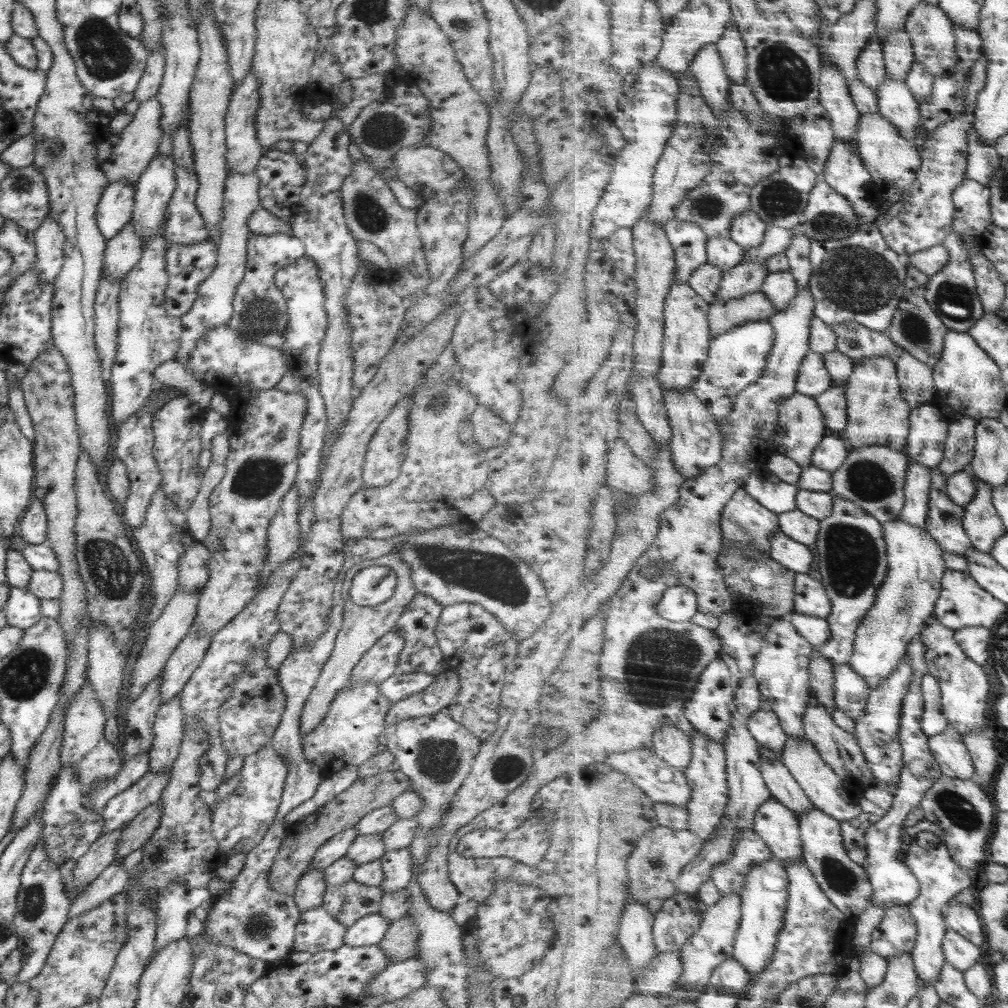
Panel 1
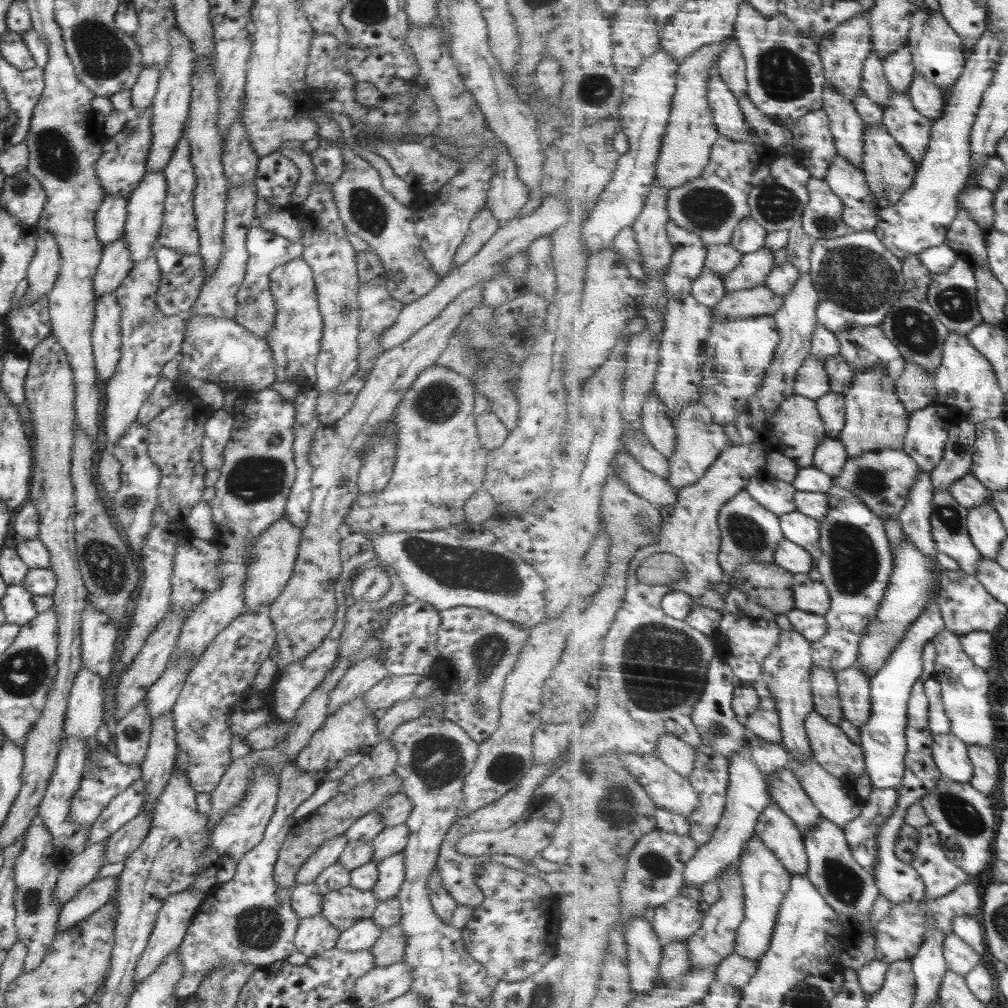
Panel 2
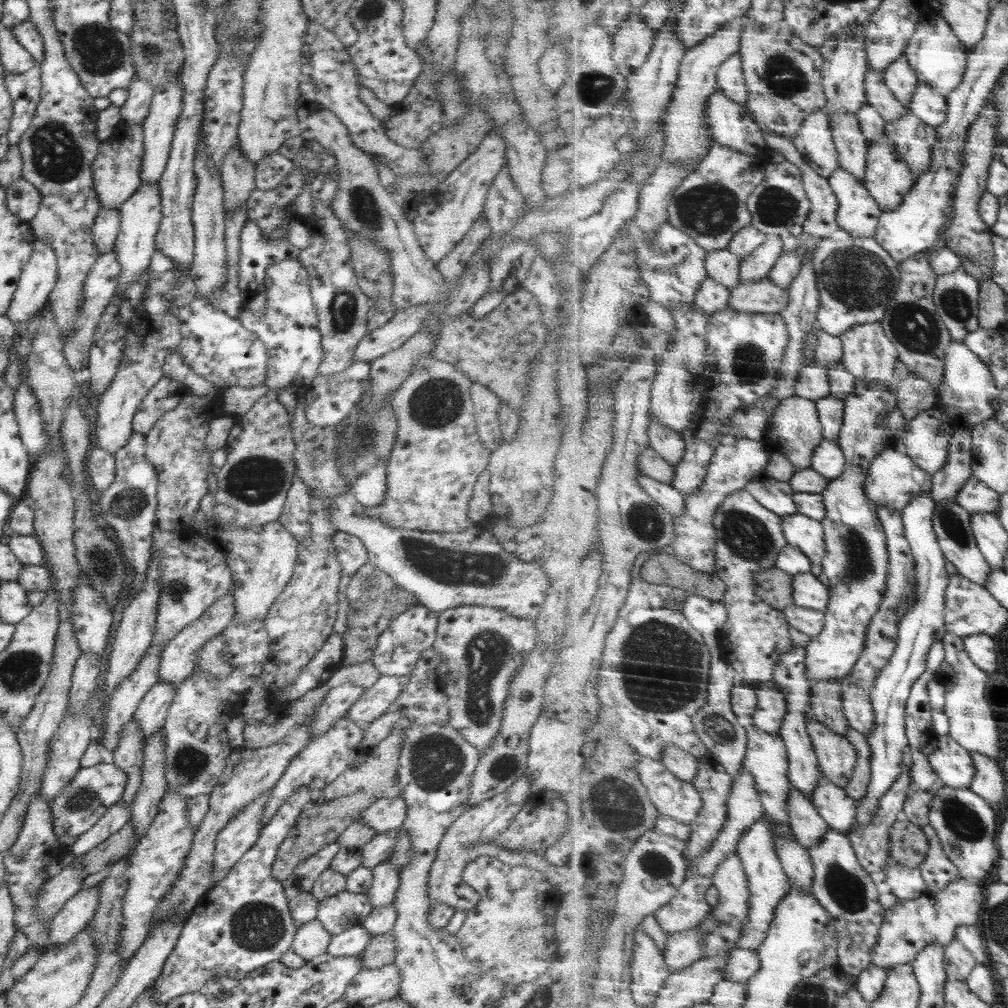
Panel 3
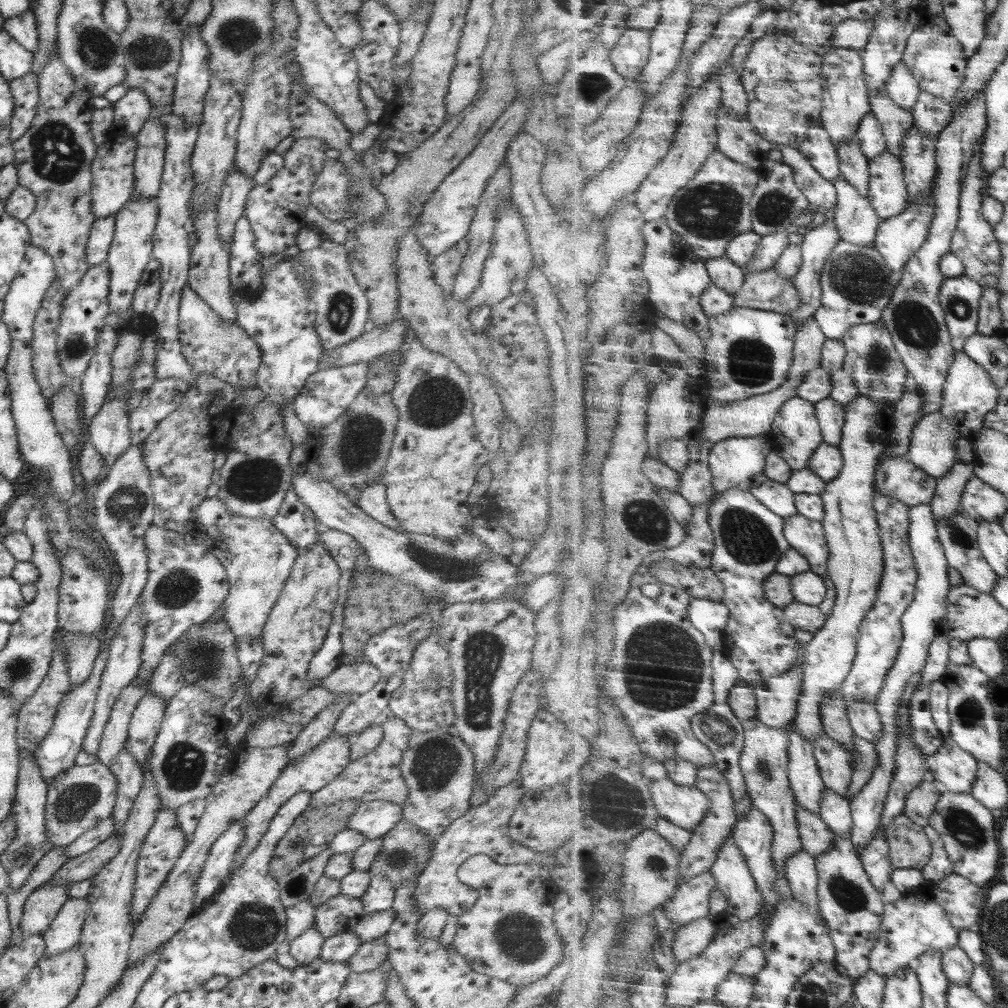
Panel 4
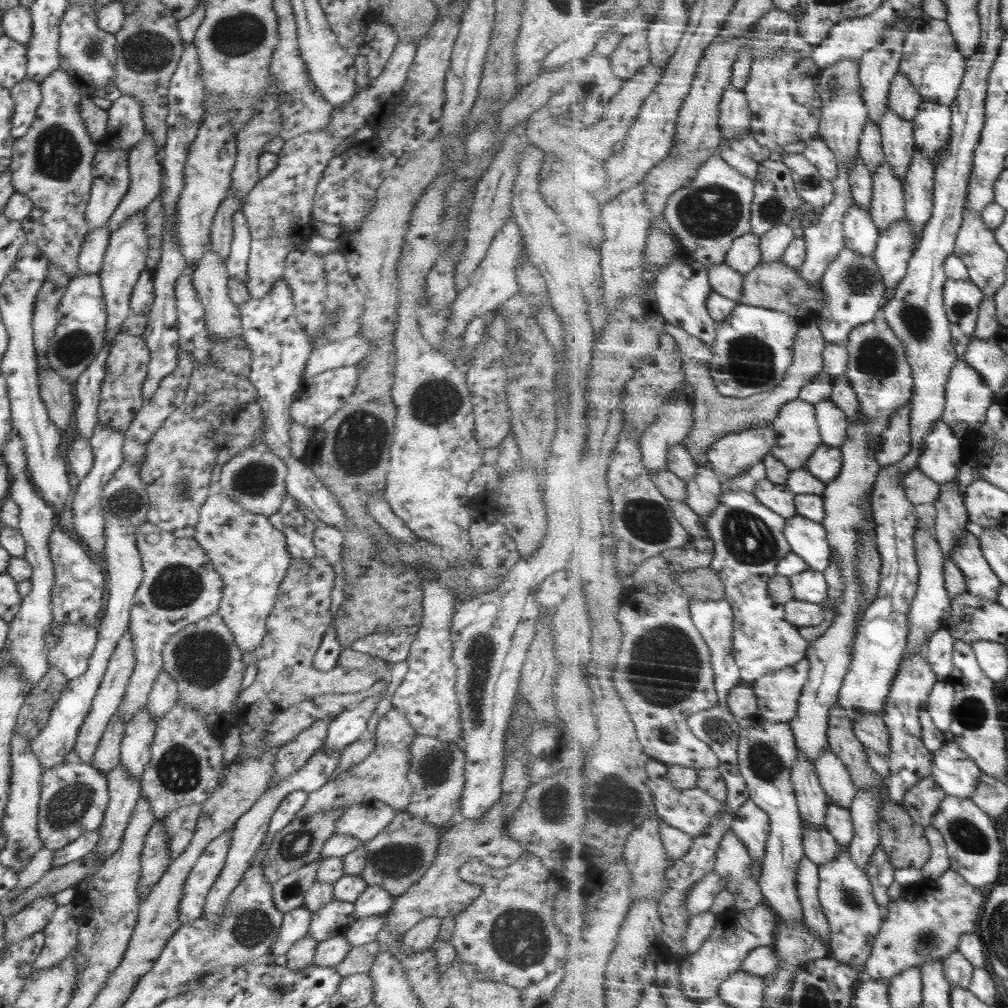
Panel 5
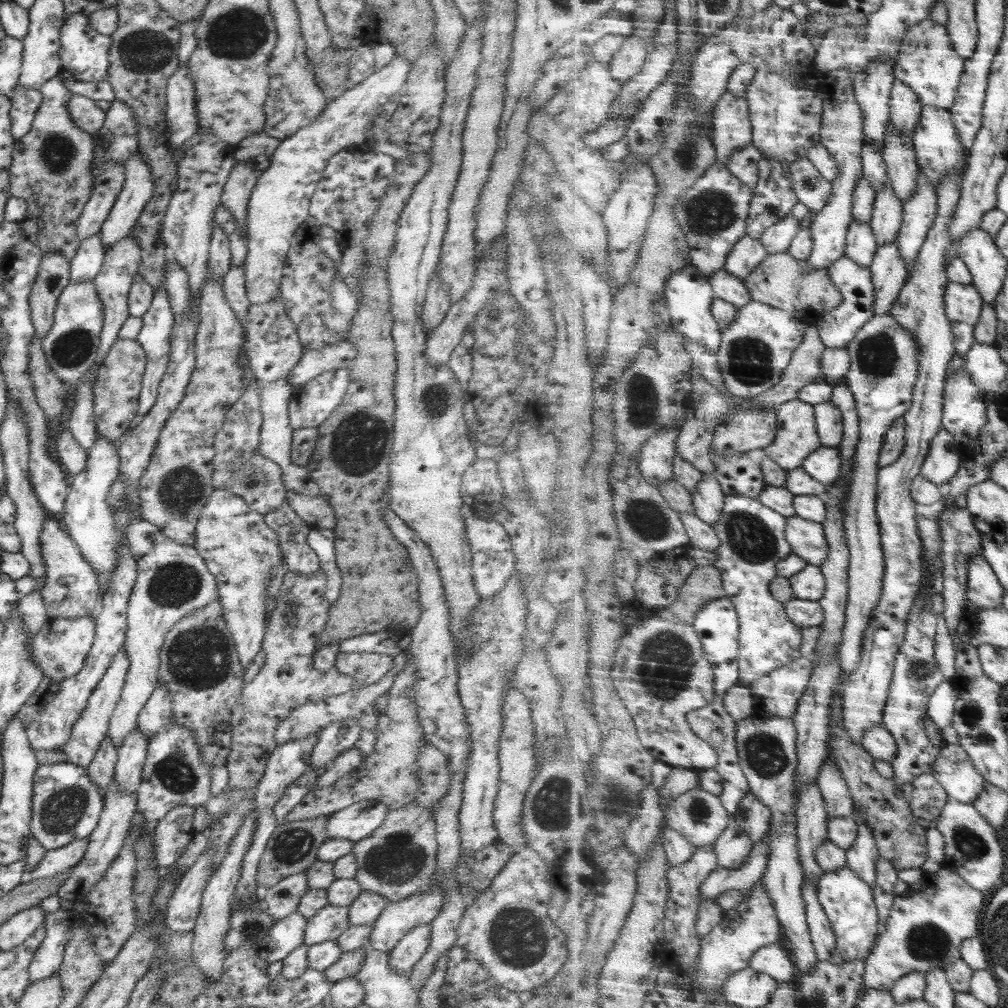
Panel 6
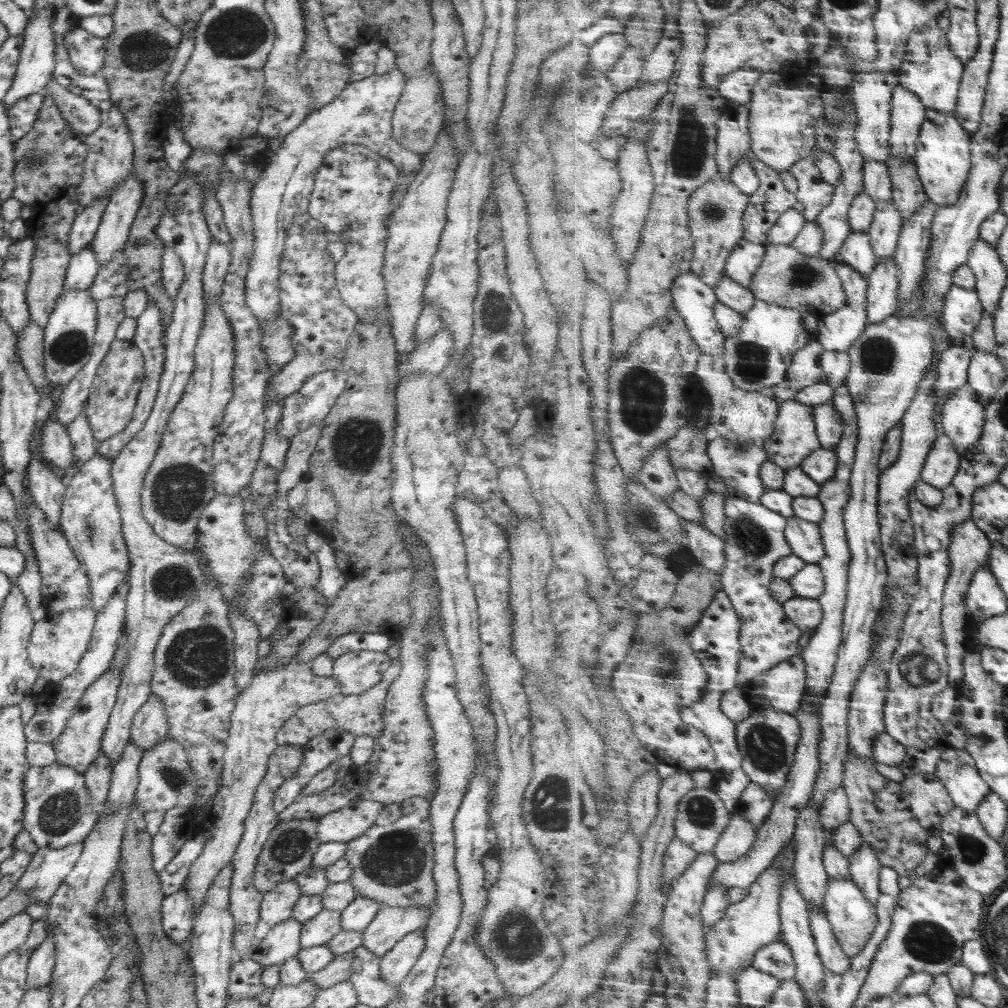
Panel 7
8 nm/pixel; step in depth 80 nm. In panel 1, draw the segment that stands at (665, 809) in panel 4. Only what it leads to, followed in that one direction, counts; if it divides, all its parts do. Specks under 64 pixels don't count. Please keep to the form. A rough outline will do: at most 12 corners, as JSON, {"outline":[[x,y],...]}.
{"outline":[[654,749],[611,753],[657,803],[686,806],[693,793],[687,774]]}

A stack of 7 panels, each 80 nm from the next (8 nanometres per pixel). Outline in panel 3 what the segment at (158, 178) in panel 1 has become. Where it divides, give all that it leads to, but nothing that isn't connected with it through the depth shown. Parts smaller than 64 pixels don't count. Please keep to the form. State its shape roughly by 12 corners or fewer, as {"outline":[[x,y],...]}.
{"outline":[[159,184],[119,206],[113,246],[125,286],[147,270],[162,220]]}

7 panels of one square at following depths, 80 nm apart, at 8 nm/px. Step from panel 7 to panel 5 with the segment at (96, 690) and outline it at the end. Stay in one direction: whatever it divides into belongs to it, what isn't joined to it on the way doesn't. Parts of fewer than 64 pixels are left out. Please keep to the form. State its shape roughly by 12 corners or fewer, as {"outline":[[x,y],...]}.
{"outline":[[127,630],[111,654],[73,750],[91,762],[136,664]]}

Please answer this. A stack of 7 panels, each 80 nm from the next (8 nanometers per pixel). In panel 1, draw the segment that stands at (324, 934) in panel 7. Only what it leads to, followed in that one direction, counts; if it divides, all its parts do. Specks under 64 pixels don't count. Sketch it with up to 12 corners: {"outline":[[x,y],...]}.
{"outline":[[328,886],[323,907],[344,926],[377,912],[379,886]]}

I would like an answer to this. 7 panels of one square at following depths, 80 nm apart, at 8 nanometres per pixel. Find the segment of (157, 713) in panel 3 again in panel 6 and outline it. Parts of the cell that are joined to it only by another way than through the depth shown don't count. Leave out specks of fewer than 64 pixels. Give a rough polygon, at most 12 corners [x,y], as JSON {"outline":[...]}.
{"outline":[[135,728],[118,751],[113,780],[136,792],[148,737]]}

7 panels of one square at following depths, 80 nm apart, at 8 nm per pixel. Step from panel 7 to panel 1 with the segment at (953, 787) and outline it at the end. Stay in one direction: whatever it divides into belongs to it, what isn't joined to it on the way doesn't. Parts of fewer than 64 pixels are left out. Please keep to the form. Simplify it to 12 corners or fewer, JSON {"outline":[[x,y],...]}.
{"outline":[[952,724],[930,737],[945,775],[972,779],[975,758]]}

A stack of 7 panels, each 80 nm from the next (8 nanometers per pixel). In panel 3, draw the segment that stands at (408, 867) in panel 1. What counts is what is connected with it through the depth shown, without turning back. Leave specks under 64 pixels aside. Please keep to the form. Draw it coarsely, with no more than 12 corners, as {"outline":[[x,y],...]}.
{"outline":[[393,862],[373,869],[367,892],[373,908],[393,904],[399,874]]}

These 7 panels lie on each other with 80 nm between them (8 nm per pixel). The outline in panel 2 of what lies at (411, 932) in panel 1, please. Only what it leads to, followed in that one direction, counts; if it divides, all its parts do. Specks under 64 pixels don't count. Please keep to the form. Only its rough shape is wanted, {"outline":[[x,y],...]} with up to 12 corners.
{"outline":[[399,923],[382,931],[369,950],[373,965],[404,960],[406,935]]}

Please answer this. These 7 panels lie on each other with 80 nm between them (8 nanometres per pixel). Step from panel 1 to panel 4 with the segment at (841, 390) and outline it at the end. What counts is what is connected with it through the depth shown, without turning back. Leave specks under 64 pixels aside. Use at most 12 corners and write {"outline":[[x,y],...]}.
{"outline":[[832,397],[816,406],[825,442],[840,445],[847,407]]}

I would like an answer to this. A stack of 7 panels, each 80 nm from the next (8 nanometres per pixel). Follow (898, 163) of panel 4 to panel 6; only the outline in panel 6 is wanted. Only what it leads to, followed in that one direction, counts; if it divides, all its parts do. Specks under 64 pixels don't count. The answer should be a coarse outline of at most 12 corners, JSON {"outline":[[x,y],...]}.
{"outline":[[889,180],[871,222],[879,248],[900,236],[905,202]]}

